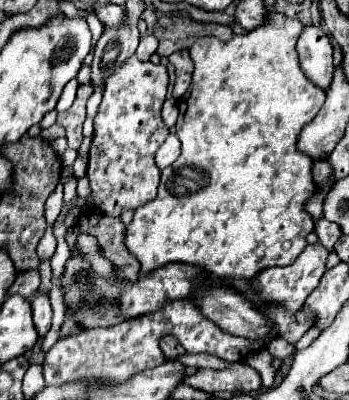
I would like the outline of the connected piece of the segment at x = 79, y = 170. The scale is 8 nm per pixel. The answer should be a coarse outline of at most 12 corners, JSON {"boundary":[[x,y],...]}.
{"boundary":[[77,158],[73,166],[63,168],[63,180],[69,174],[85,176],[87,158]]}

